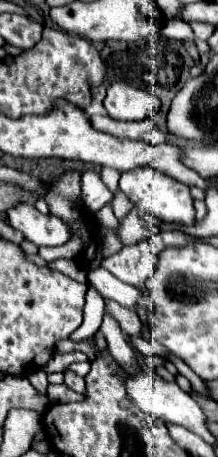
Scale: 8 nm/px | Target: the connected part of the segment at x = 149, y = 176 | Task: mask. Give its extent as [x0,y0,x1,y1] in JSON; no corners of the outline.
[119,167,195,227]

